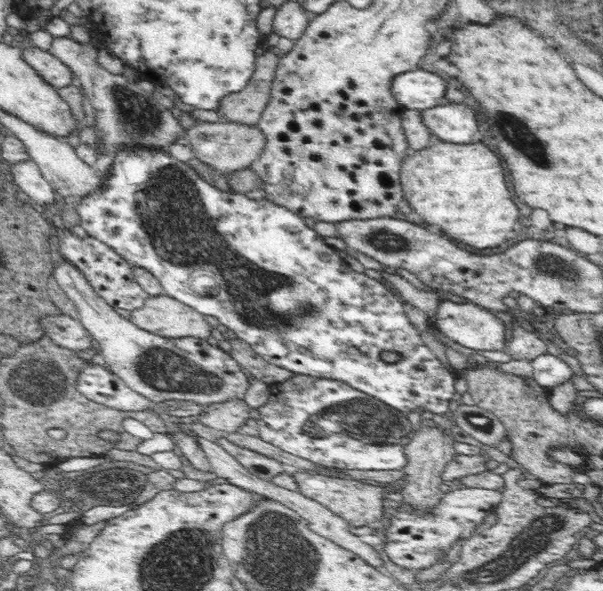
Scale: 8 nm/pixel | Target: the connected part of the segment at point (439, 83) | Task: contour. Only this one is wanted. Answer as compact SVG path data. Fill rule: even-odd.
M419 68L398 74L390 86L392 95L402 108L419 111L445 105L446 90L444 78Z

